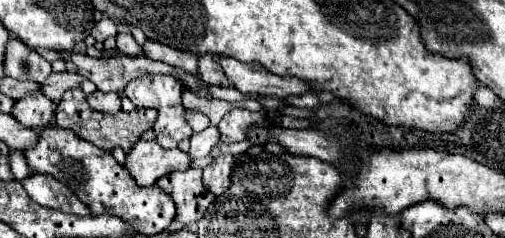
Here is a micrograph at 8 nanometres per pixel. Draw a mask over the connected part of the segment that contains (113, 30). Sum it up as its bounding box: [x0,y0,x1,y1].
[91,17,117,41]

